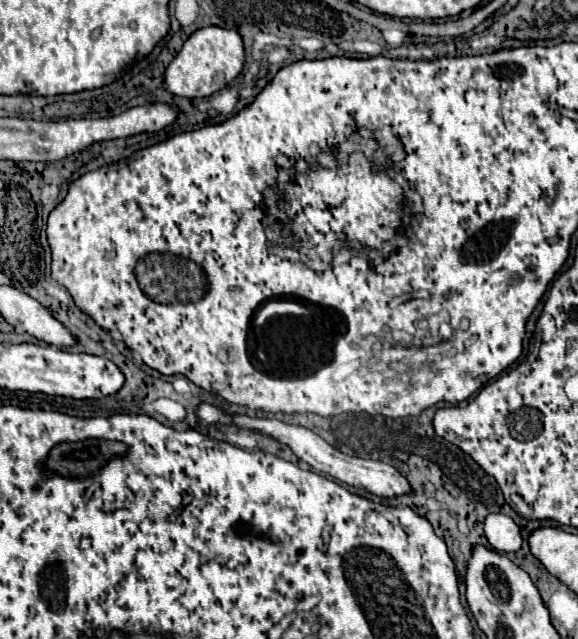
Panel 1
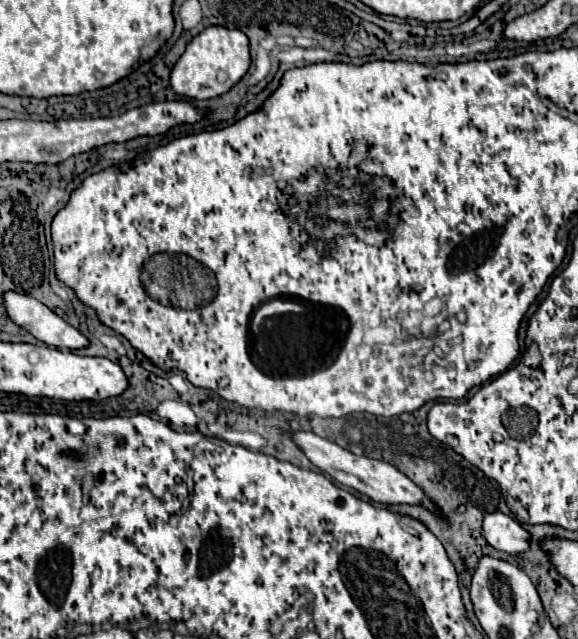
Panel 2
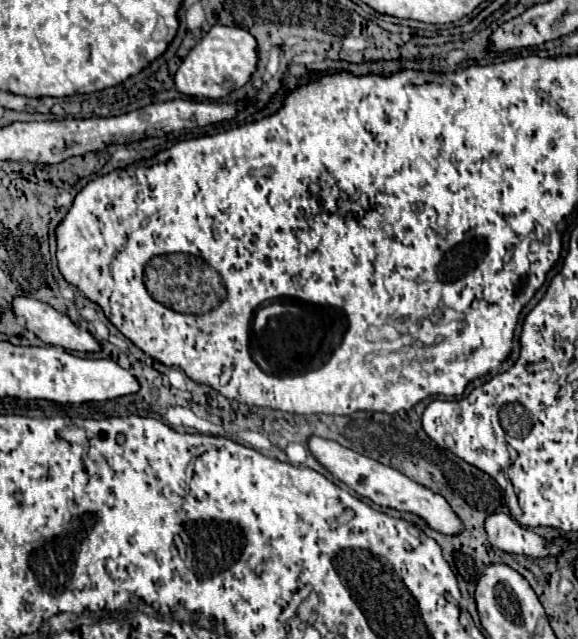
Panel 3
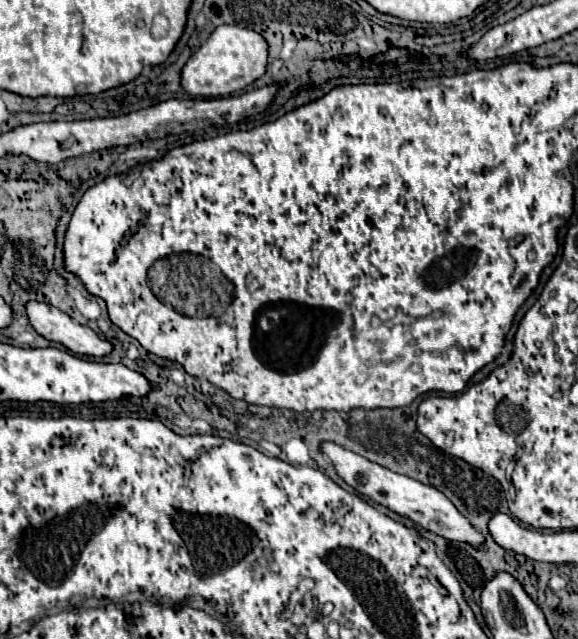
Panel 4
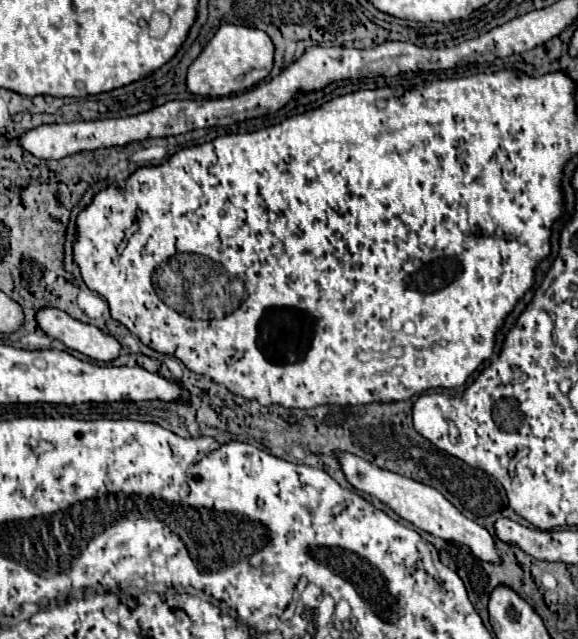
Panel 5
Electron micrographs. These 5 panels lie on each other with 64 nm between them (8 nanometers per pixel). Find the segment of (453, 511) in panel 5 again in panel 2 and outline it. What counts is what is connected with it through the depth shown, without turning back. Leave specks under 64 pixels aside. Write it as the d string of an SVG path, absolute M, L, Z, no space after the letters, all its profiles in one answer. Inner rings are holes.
M296 430L296 432L290 434L290 438L316 468L326 472L336 482L366 494L374 502L380 502L380 504L402 504L402 502L406 502L406 504L424 504L426 502L424 492L412 480L408 480L408 476L404 476L398 468L394 468L392 464L386 464L382 460L372 460L372 458L366 458L366 456L356 456L356 454L340 448L338 444L334 444L326 438L320 438L314 432Z

